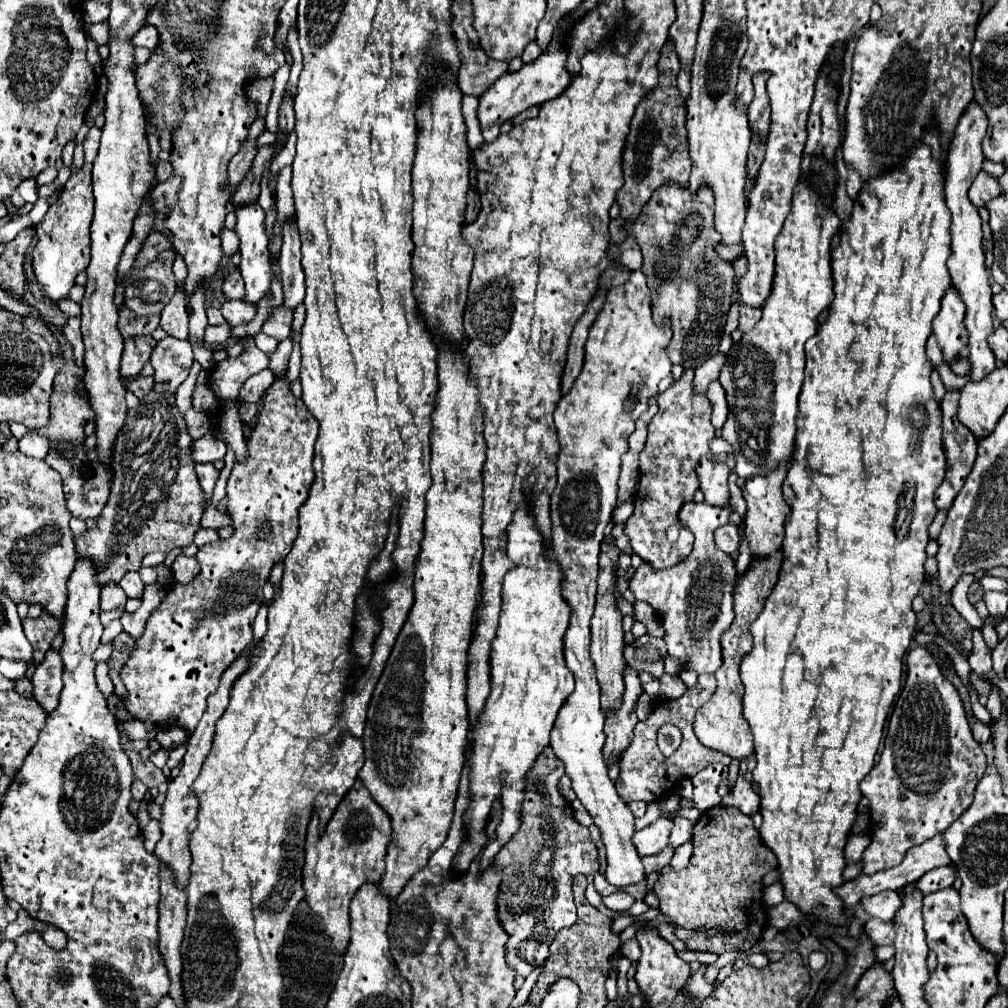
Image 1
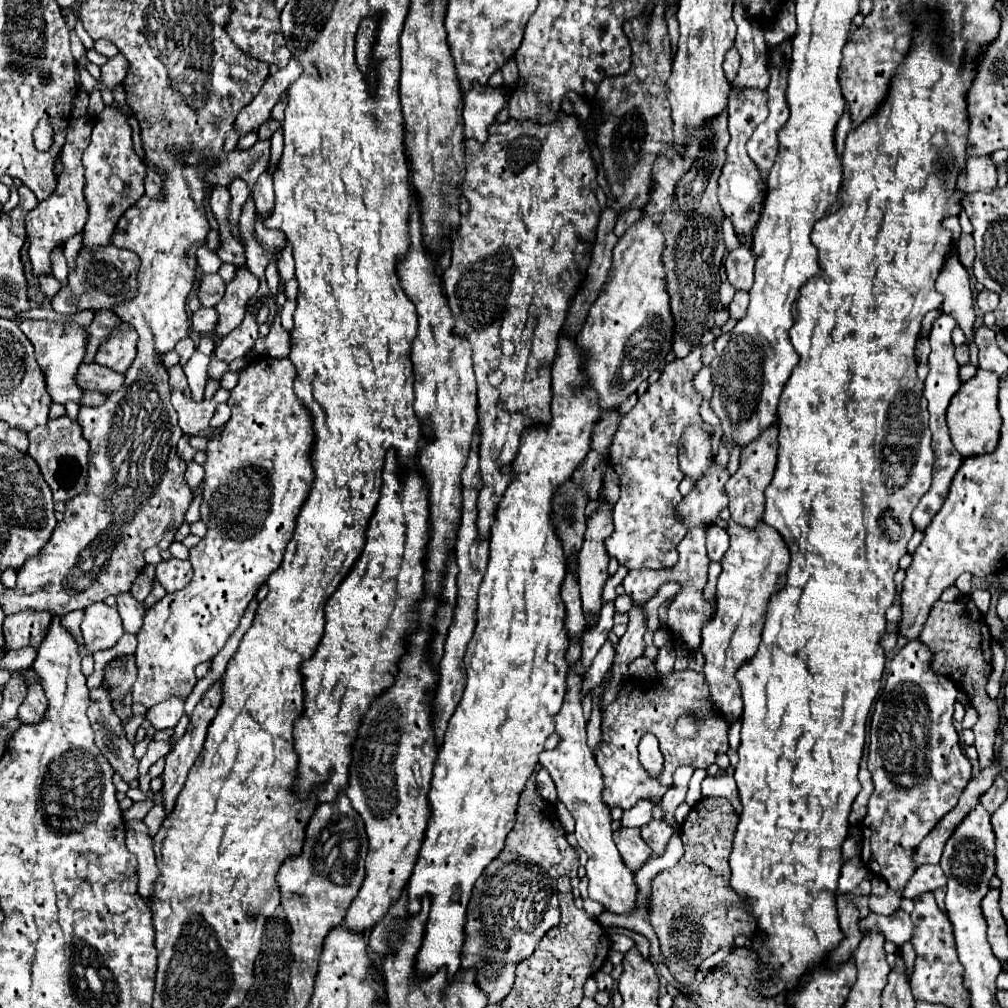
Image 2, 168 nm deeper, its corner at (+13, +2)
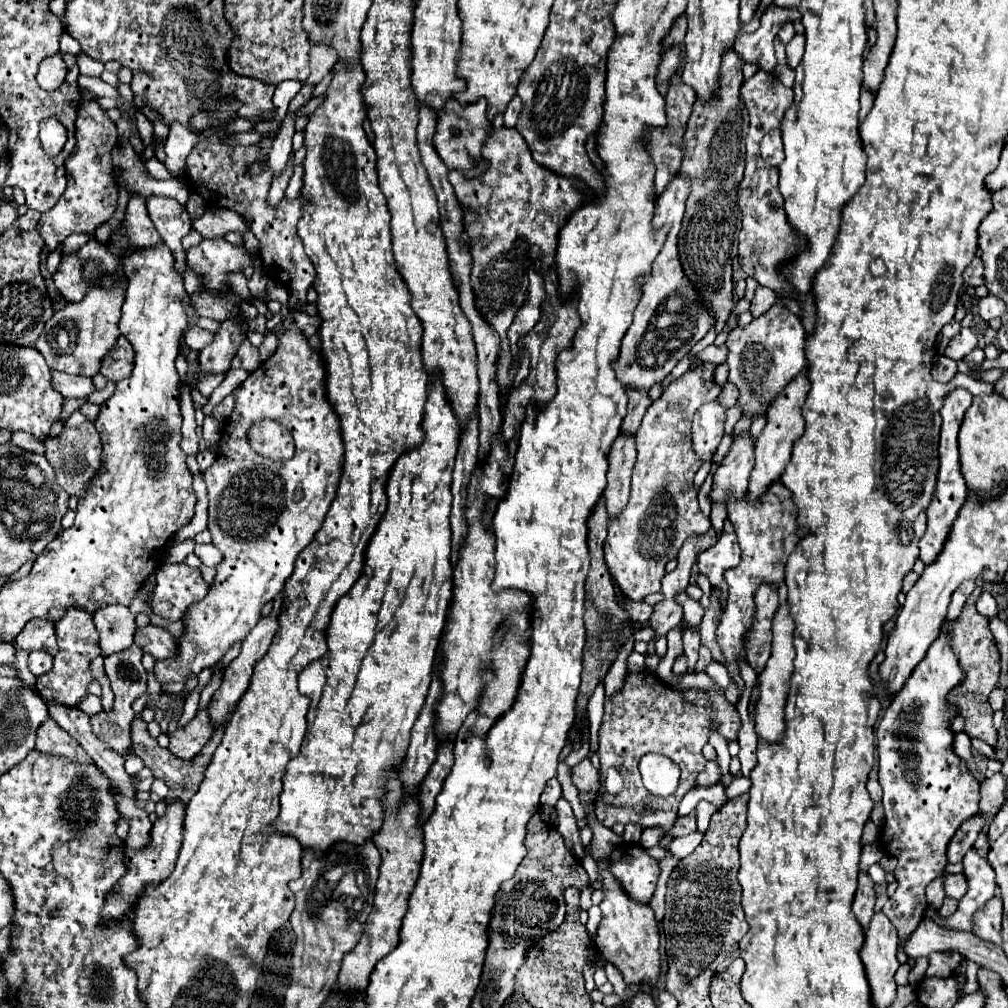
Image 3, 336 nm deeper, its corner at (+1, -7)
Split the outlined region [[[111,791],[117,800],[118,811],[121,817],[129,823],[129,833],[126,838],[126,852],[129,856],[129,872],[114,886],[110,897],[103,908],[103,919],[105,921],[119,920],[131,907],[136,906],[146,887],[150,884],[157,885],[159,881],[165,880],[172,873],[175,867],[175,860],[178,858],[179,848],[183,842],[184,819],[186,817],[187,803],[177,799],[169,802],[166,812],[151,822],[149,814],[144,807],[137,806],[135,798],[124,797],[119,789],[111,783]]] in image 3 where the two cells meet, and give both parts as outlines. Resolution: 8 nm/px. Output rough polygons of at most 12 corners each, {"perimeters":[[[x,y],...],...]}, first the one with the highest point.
{"perimeters":[[[111,783],[121,817],[129,823],[125,843],[131,851],[149,847],[153,822],[135,798]],[[169,802],[149,847],[131,851],[129,872],[103,908],[105,921],[136,906],[146,887],[172,873],[187,803]]]}

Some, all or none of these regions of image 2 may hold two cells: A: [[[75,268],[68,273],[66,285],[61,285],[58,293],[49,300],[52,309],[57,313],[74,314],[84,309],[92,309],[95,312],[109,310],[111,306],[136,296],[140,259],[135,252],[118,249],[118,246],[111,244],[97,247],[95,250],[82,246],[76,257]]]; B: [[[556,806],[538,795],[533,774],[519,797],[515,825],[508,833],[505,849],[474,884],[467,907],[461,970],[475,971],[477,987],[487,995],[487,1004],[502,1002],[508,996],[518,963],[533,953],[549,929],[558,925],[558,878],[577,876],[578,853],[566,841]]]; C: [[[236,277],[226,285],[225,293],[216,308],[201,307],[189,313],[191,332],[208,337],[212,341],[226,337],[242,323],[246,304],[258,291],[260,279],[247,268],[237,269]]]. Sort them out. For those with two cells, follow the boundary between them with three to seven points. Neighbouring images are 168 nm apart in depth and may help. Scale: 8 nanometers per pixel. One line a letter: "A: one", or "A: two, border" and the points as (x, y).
A: one
B: one
C: two, border (216, 308), (217, 321), (215, 325), (210, 331), (200, 334)

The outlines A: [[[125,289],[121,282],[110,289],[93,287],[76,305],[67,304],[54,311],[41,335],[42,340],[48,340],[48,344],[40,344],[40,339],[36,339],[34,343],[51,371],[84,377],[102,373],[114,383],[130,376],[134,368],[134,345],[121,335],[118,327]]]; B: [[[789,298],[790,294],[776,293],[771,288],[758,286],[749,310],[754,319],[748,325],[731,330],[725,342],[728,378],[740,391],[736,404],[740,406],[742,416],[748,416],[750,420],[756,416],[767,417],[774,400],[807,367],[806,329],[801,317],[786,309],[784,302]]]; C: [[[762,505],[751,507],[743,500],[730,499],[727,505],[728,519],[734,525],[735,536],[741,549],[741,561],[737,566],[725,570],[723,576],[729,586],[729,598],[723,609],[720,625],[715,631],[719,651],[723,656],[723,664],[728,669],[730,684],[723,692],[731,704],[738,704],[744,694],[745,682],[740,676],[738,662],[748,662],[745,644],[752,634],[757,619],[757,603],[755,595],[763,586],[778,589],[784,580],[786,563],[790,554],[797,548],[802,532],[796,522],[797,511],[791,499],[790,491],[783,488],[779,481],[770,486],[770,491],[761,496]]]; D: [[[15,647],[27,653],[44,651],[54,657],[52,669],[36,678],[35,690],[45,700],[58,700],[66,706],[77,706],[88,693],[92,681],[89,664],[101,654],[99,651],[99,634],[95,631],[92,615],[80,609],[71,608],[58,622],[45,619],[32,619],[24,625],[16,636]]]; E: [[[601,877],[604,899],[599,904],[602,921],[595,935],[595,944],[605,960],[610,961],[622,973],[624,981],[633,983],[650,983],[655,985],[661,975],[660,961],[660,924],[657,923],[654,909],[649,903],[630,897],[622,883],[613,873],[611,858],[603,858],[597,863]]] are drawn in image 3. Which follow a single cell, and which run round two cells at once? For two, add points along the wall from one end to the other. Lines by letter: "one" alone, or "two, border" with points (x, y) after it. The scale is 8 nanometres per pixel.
A: two, border (121, 335), (101, 358), (99, 372)
B: two, border (777, 293), (769, 308), (754, 318)
C: one
D: two, border (55, 623), (58, 651), (53, 656)
E: one

